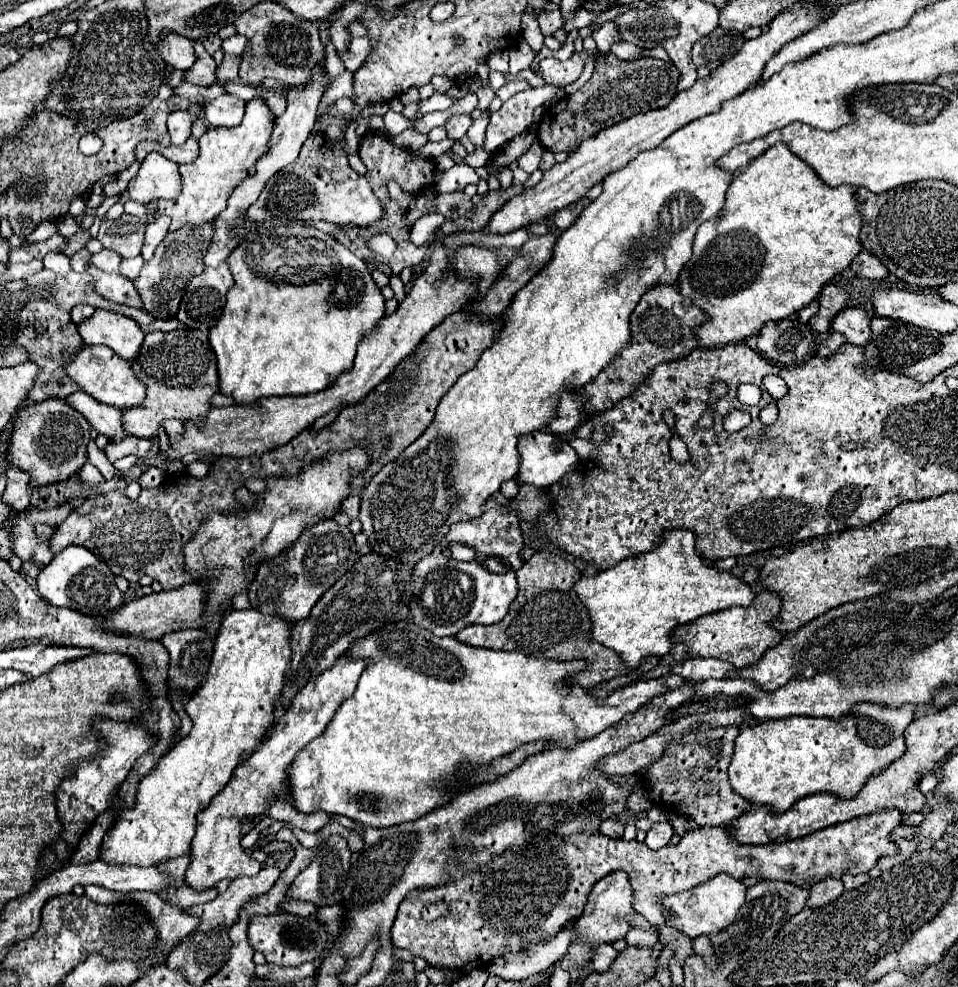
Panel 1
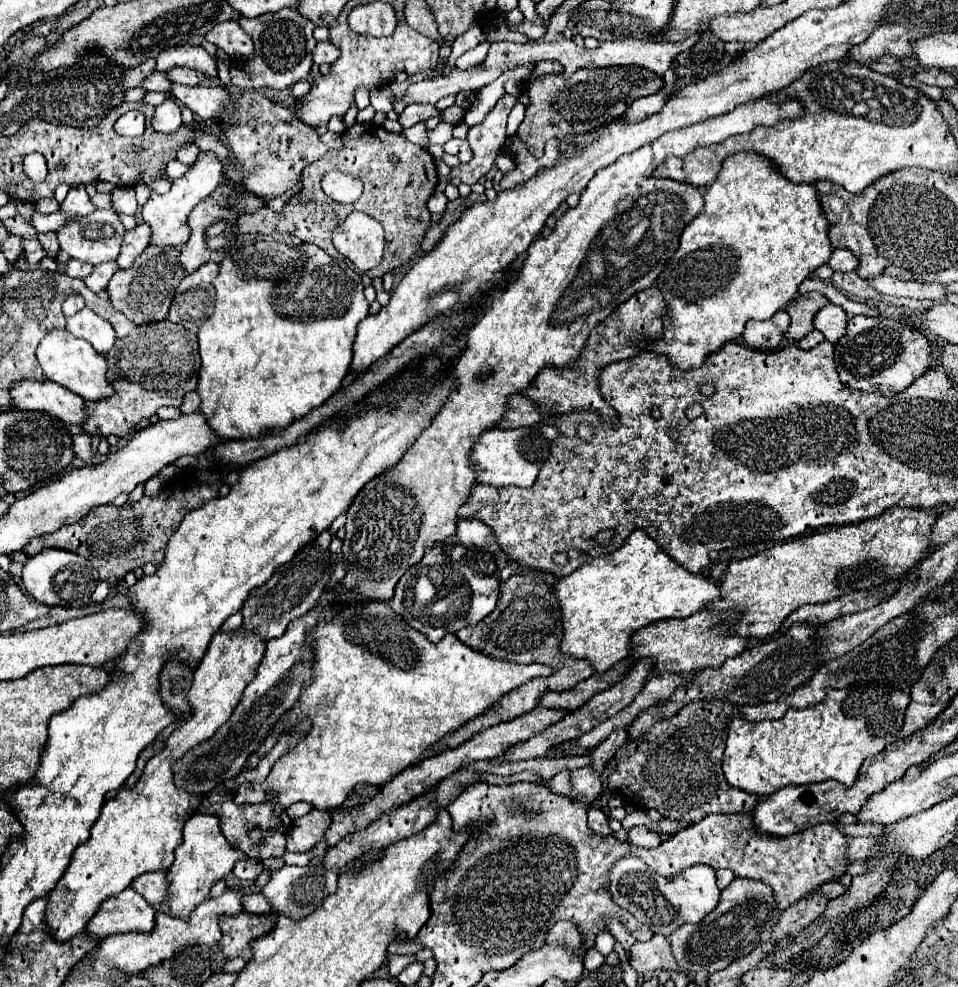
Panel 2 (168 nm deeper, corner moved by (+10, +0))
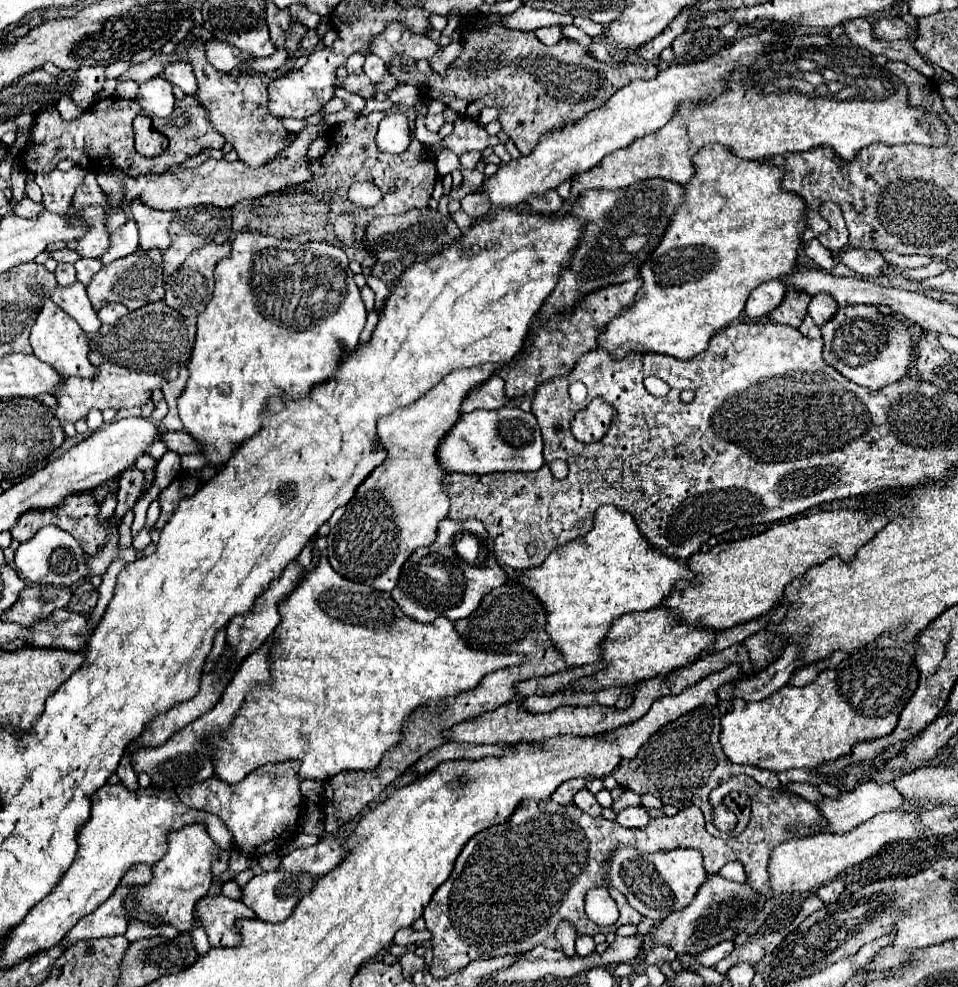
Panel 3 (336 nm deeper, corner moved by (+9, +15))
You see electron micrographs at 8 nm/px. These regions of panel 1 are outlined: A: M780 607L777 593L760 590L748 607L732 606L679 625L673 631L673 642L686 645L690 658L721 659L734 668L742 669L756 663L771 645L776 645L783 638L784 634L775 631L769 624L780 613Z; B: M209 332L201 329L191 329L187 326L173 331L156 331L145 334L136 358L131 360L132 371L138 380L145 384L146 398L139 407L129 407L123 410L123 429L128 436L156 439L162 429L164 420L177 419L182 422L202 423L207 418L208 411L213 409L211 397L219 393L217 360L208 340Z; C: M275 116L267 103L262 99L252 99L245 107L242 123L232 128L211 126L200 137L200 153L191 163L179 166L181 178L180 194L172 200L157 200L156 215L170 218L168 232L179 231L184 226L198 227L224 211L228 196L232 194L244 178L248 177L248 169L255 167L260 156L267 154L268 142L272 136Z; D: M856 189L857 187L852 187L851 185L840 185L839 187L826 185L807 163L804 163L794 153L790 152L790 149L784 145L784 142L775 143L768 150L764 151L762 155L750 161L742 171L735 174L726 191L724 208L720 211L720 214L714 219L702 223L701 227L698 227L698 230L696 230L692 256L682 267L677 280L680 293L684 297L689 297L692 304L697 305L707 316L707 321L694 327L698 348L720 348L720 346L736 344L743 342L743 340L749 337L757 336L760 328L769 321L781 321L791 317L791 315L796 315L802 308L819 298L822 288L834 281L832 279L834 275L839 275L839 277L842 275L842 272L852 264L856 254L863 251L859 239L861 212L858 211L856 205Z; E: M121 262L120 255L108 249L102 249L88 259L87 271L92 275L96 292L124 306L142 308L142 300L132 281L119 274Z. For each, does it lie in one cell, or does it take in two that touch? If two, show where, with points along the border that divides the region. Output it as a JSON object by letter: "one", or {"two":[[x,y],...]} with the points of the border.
{"A":"one","B":"one","C":"one","D":"one","E":{"two":[[88,265],[96,266],[106,272],[118,273]]}}

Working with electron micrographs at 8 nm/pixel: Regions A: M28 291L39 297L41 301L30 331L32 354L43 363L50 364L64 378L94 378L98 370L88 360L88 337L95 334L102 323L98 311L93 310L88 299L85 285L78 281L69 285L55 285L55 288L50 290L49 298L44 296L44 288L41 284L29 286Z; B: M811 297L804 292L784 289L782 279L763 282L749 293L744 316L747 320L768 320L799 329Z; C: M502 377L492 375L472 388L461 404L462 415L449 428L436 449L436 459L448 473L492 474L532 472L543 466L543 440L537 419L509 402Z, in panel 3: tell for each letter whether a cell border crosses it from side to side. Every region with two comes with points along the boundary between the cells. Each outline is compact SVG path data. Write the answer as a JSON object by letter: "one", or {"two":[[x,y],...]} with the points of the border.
{"A":{"two":[[48,298],[54,301],[88,336]]},"B":{"two":[[787,290],[781,301],[765,315],[765,319]]},"C":{"two":[[508,403],[495,409],[477,408],[462,413]]}}

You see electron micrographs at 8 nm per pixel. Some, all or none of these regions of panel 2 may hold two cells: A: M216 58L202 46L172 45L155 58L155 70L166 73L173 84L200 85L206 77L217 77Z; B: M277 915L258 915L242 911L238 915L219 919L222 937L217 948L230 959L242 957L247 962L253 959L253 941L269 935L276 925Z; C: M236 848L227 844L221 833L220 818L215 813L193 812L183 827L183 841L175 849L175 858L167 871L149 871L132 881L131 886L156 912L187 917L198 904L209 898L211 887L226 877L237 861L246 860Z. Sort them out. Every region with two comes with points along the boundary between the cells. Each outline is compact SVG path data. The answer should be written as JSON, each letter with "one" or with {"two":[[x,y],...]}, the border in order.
{"A":{"two":[[165,72],[173,66],[185,66],[198,69],[207,76]]},"B":"one","C":{"two":[[167,871],[167,897],[162,903],[154,906]]}}

